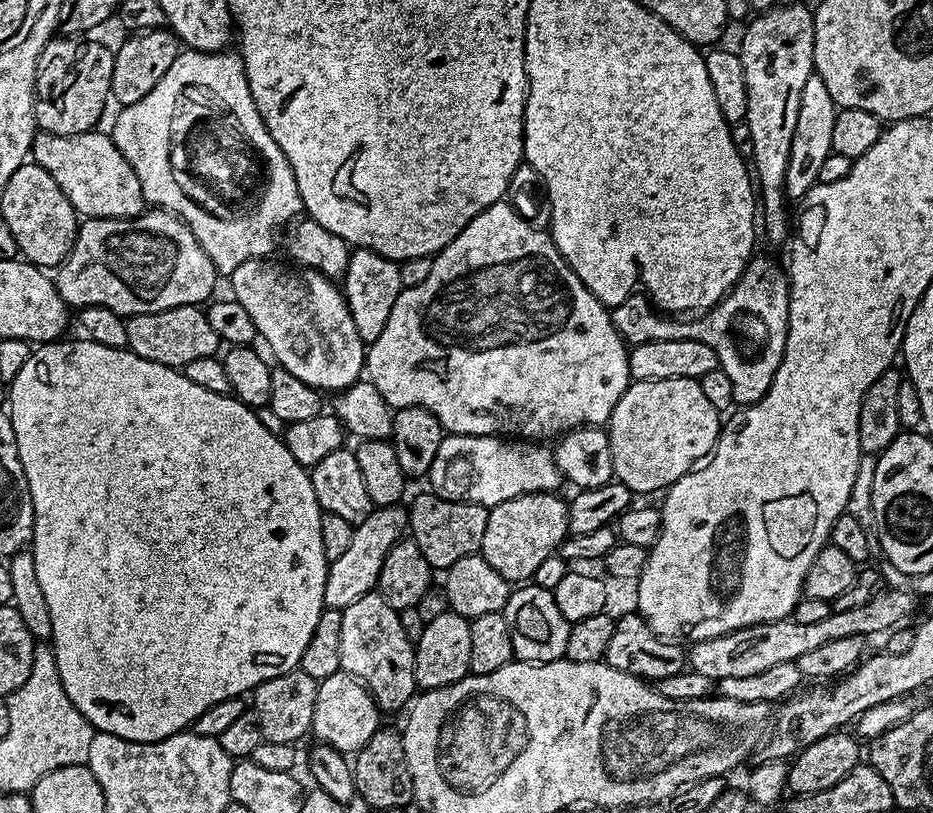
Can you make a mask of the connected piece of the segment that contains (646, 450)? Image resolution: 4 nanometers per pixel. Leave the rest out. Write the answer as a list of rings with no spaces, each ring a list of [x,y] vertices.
[[[666,378],[658,382],[629,383],[618,406],[614,406],[612,419],[606,425],[608,441],[612,447],[612,470],[615,479],[634,494],[667,490],[678,478],[691,472],[716,447],[722,427],[721,413],[702,394],[700,381],[690,378]]]

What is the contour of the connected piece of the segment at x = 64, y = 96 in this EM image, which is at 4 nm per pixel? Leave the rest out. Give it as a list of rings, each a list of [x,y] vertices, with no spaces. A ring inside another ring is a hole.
[[[53,38],[40,55],[40,71],[36,74],[36,126],[49,136],[73,136],[91,132],[97,127],[104,107],[110,104],[114,52],[104,44],[87,44],[84,38]]]

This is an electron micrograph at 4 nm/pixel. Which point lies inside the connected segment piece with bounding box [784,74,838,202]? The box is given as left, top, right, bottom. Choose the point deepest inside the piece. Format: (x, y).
(813, 136)

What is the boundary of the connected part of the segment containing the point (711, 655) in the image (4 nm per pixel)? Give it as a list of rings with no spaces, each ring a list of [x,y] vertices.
[[[885,587],[878,598],[870,598],[870,602],[854,606],[854,610],[832,612],[819,622],[803,623],[791,618],[775,620],[746,626],[718,638],[697,640],[687,649],[686,664],[691,671],[704,674],[714,682],[722,678],[746,678],[749,674],[762,674],[762,670],[775,666],[778,662],[796,662],[810,650],[816,650],[838,639],[851,636],[870,638],[875,632],[887,634],[907,621],[904,619],[915,610],[916,600],[917,593],[908,588]]]

